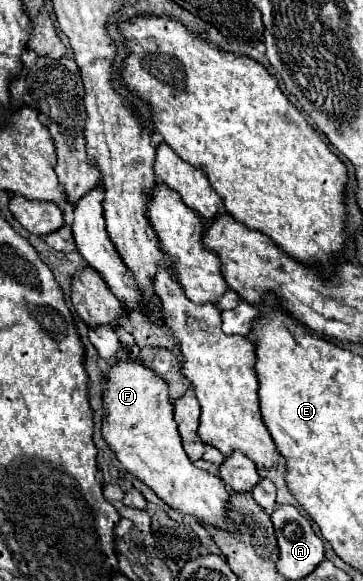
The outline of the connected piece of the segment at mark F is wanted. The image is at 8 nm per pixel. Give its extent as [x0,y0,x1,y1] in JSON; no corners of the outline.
[102,346,230,528]

